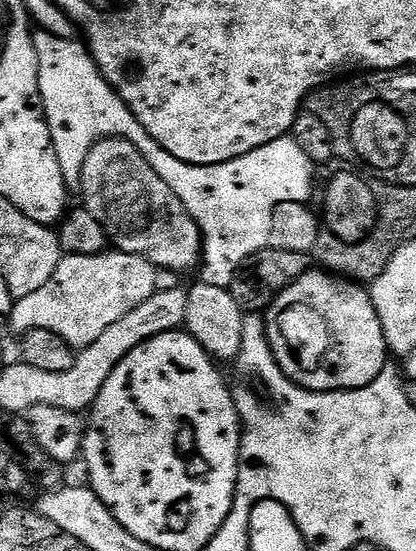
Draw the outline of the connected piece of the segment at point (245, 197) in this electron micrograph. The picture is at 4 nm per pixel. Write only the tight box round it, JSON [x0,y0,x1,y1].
[33,31,316,285]

